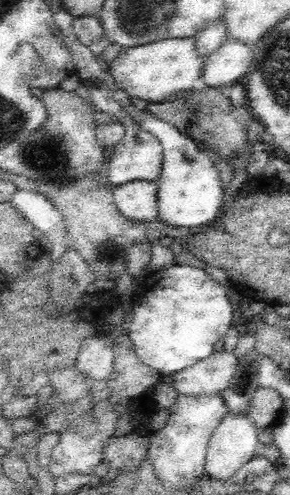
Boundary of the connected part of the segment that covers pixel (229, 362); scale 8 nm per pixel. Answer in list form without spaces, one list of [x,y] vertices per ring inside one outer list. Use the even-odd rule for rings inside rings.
[[[218,347],[210,356],[202,358],[189,366],[173,374],[173,387],[179,394],[194,396],[197,394],[221,393],[232,380],[233,374],[237,369],[238,357],[233,351],[225,351]]]

